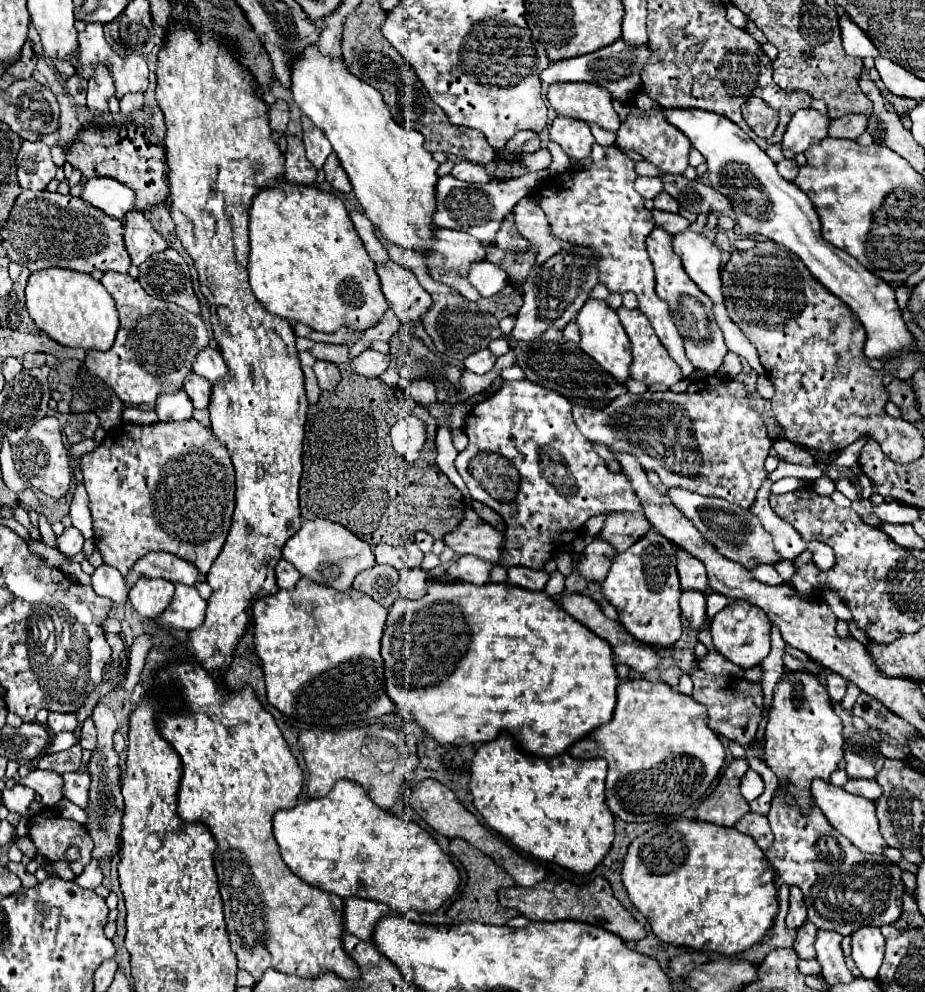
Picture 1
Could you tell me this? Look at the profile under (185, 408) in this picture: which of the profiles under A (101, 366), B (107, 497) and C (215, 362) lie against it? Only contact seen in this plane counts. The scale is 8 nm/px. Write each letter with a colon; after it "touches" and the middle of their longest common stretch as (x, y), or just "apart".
A: touches (166, 393)
B: touches (175, 420)
C: apart

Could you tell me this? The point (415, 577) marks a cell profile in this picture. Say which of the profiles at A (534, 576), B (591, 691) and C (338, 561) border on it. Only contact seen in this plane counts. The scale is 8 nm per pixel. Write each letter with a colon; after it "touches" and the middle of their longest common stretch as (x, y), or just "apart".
A: apart
B: touches (422, 595)
C: apart

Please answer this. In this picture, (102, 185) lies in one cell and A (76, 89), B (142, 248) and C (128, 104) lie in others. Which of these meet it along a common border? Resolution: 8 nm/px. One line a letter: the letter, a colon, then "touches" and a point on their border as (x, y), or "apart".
A: apart
B: touches (127, 213)
C: apart

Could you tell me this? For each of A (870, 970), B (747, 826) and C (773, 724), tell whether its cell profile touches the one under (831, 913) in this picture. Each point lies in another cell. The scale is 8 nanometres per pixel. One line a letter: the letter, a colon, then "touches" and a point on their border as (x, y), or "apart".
A: touches (865, 926)
B: touches (772, 832)
C: touches (792, 805)

